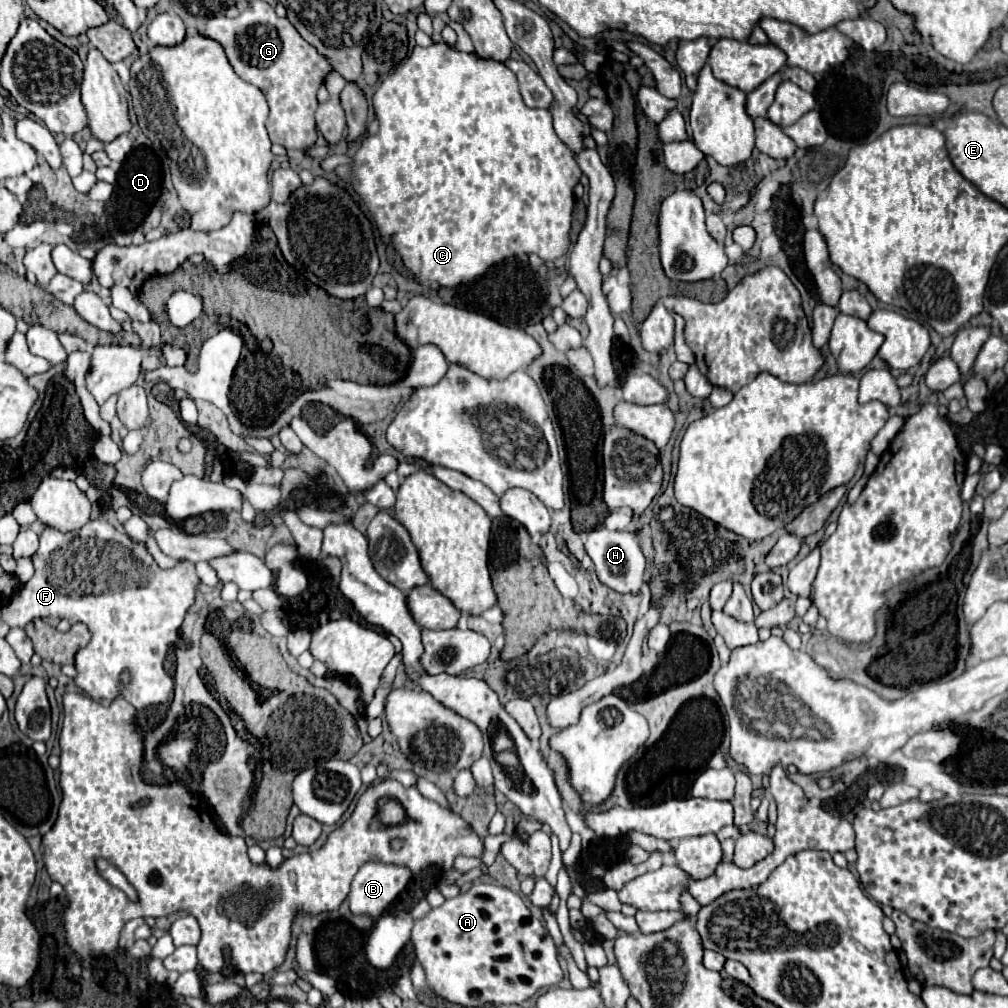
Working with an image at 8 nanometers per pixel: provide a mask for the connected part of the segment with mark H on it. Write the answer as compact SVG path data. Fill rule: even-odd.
M599 526L587 534L585 544L587 554L591 556L599 580L619 594L639 594L643 584L647 584L645 576L645 556L637 544L635 534L631 532L609 532L605 526Z

